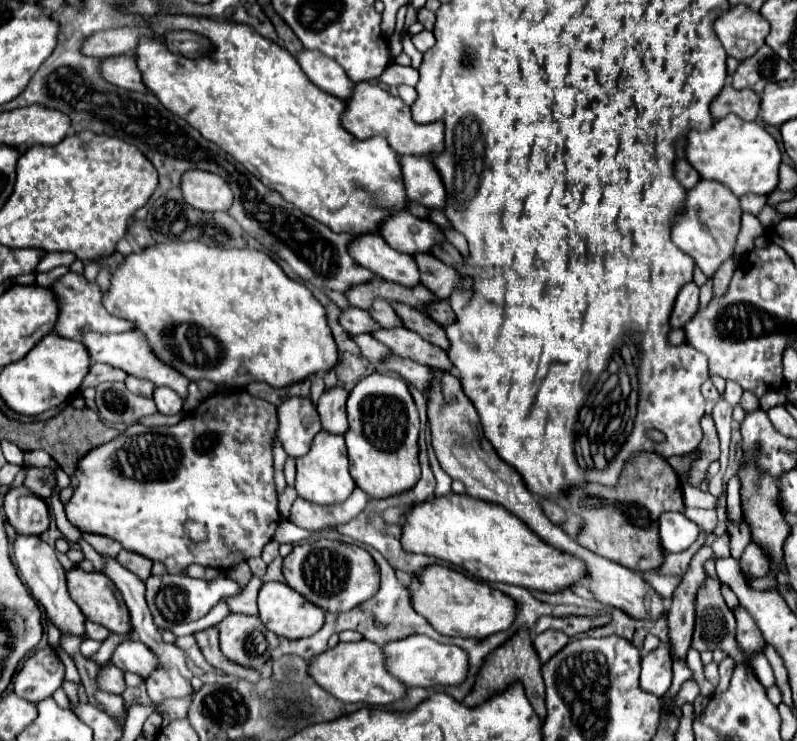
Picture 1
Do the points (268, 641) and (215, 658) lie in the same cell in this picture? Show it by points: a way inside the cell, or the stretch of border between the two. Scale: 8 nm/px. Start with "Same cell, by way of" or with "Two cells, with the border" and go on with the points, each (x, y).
Two cells, with the border (217, 626), (219, 630), (219, 647), (222, 654), (234, 664), (239, 664), (241, 667), (258, 672)

